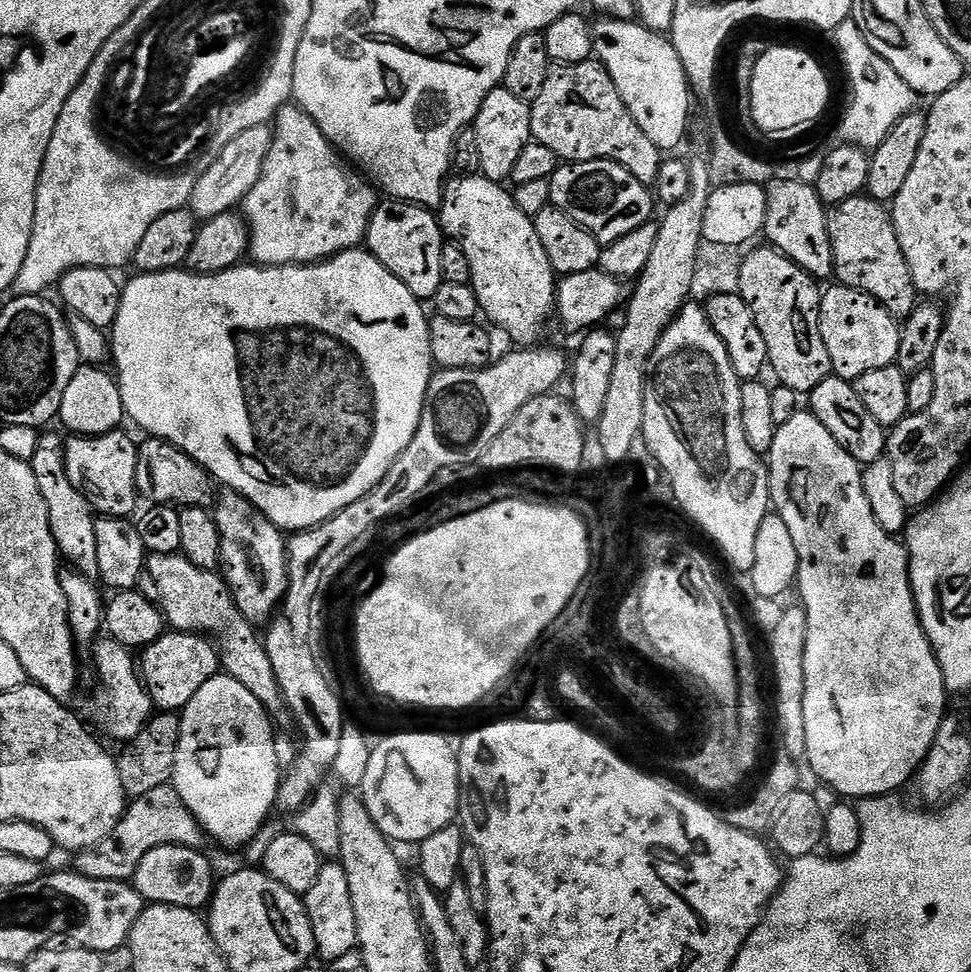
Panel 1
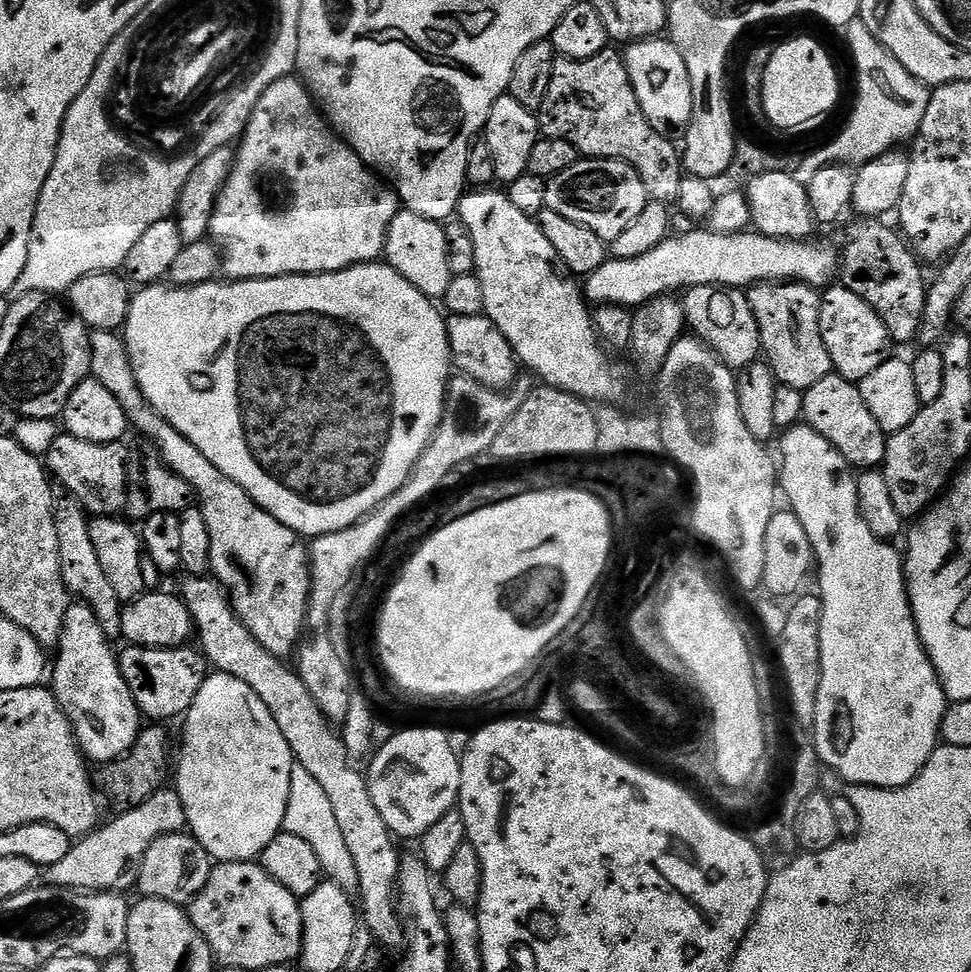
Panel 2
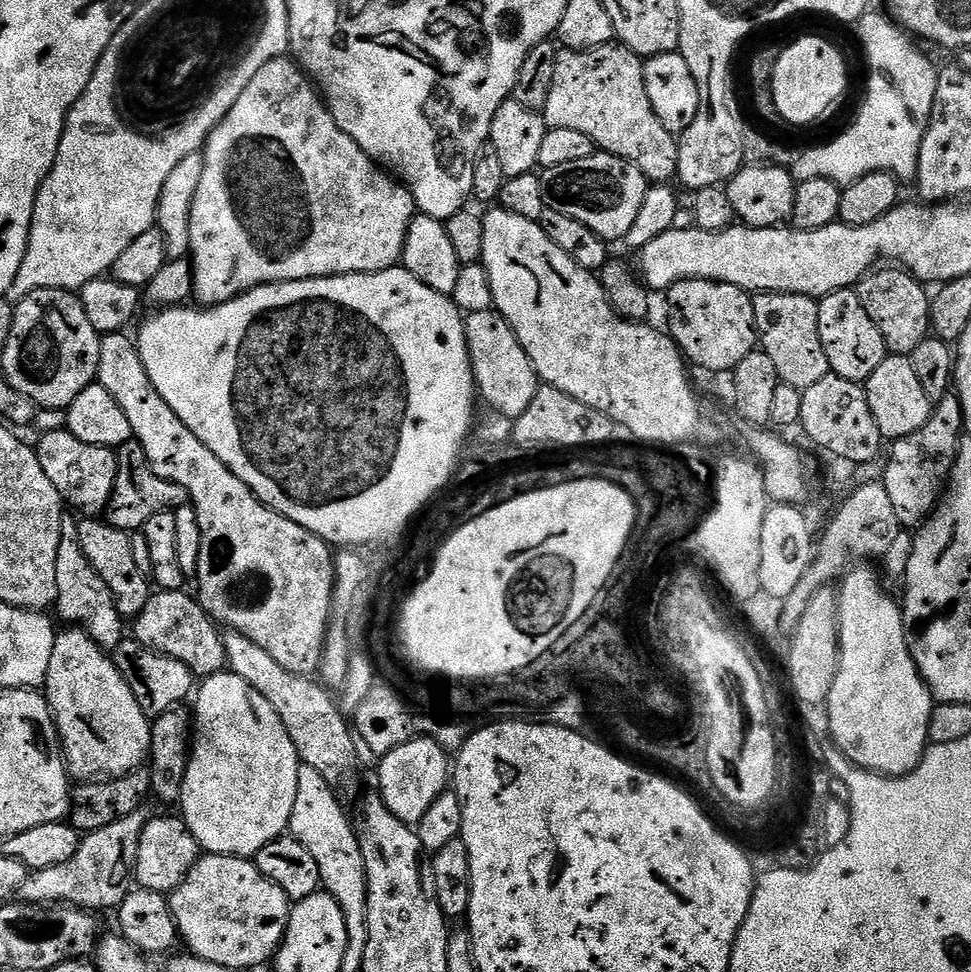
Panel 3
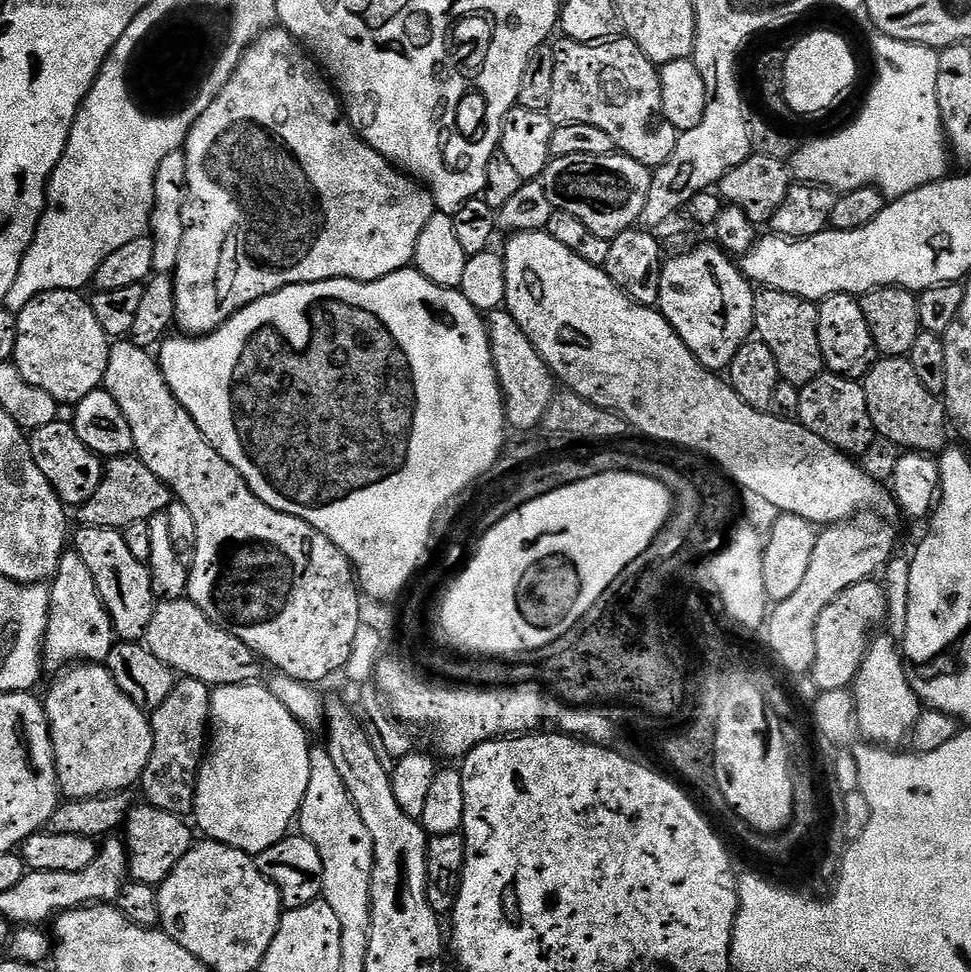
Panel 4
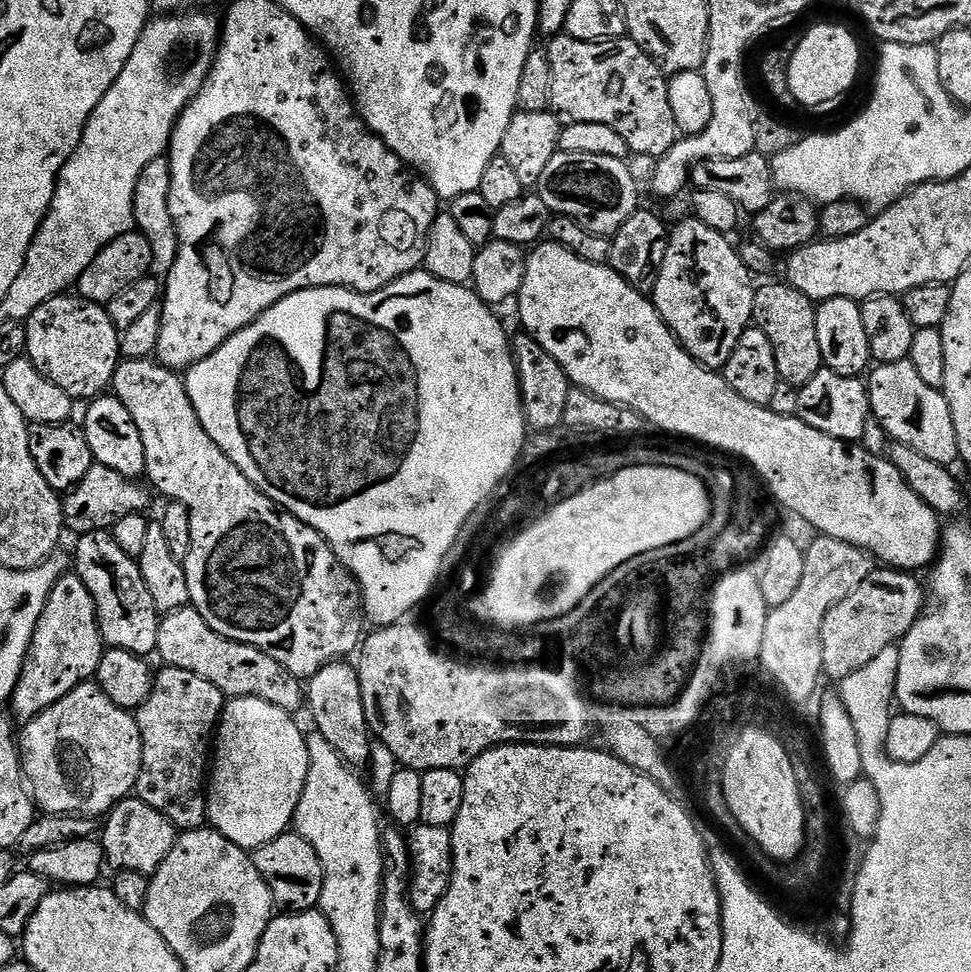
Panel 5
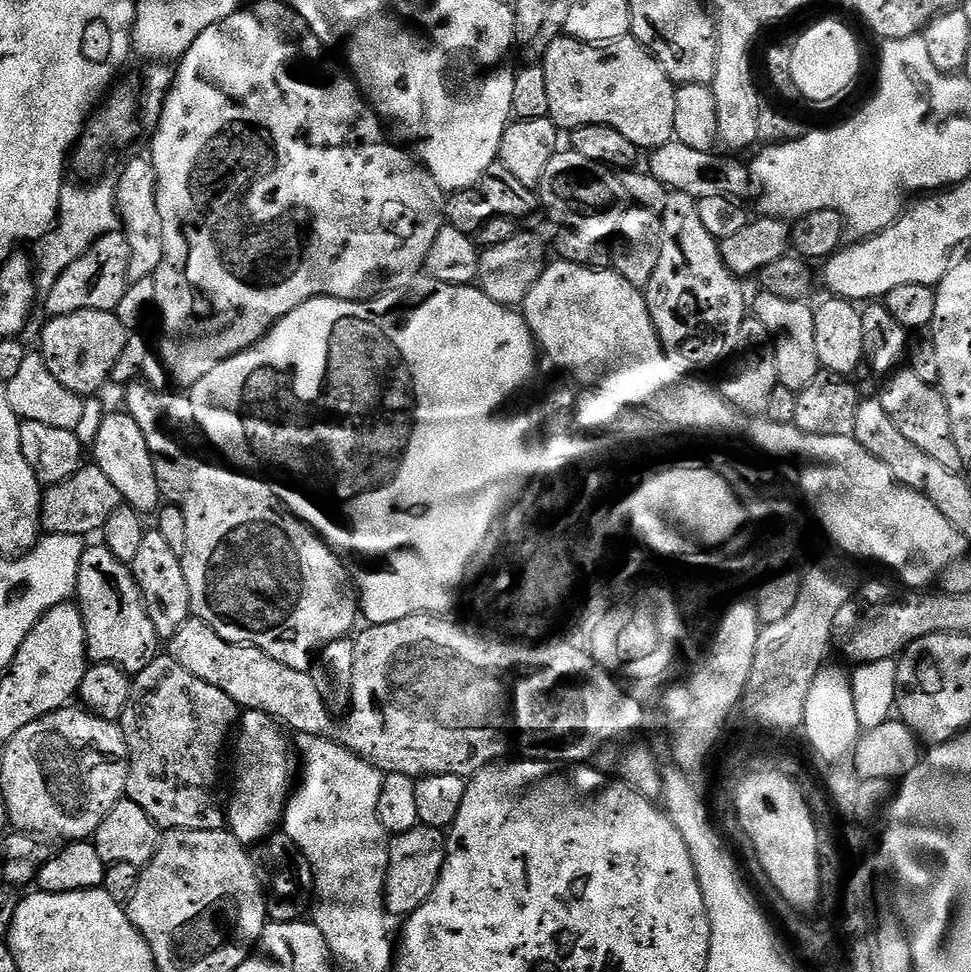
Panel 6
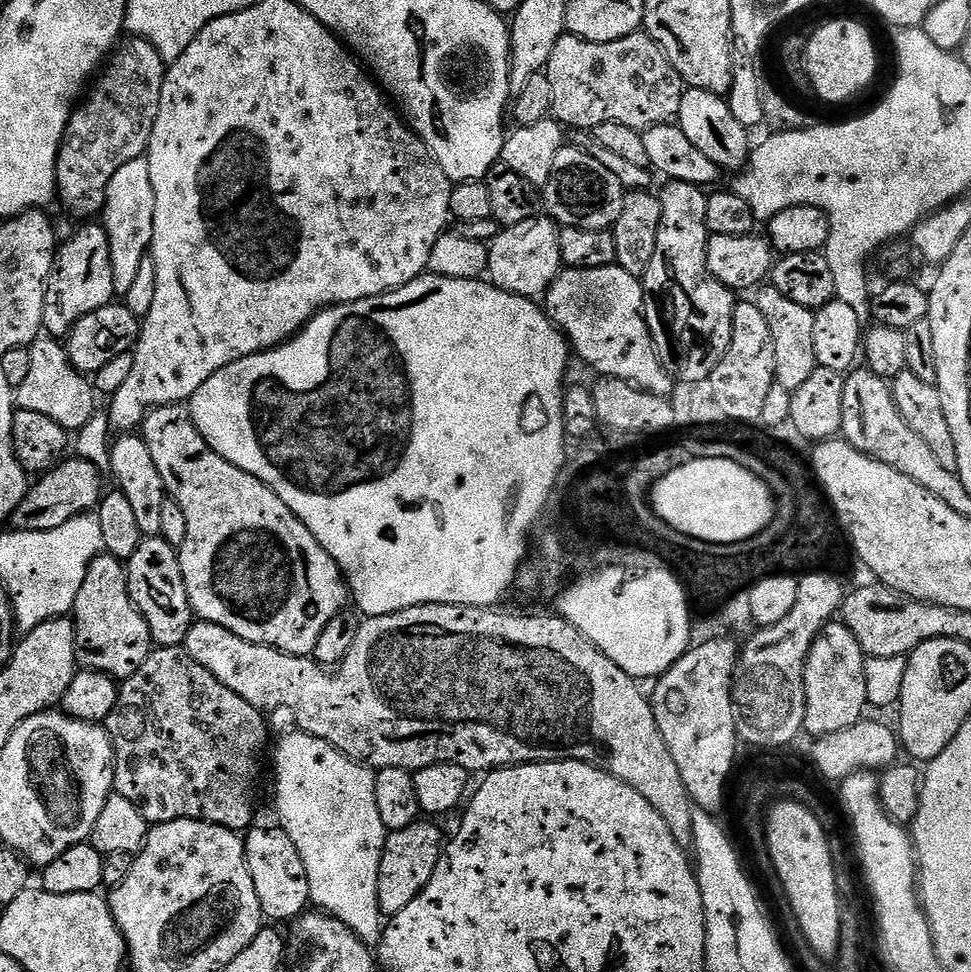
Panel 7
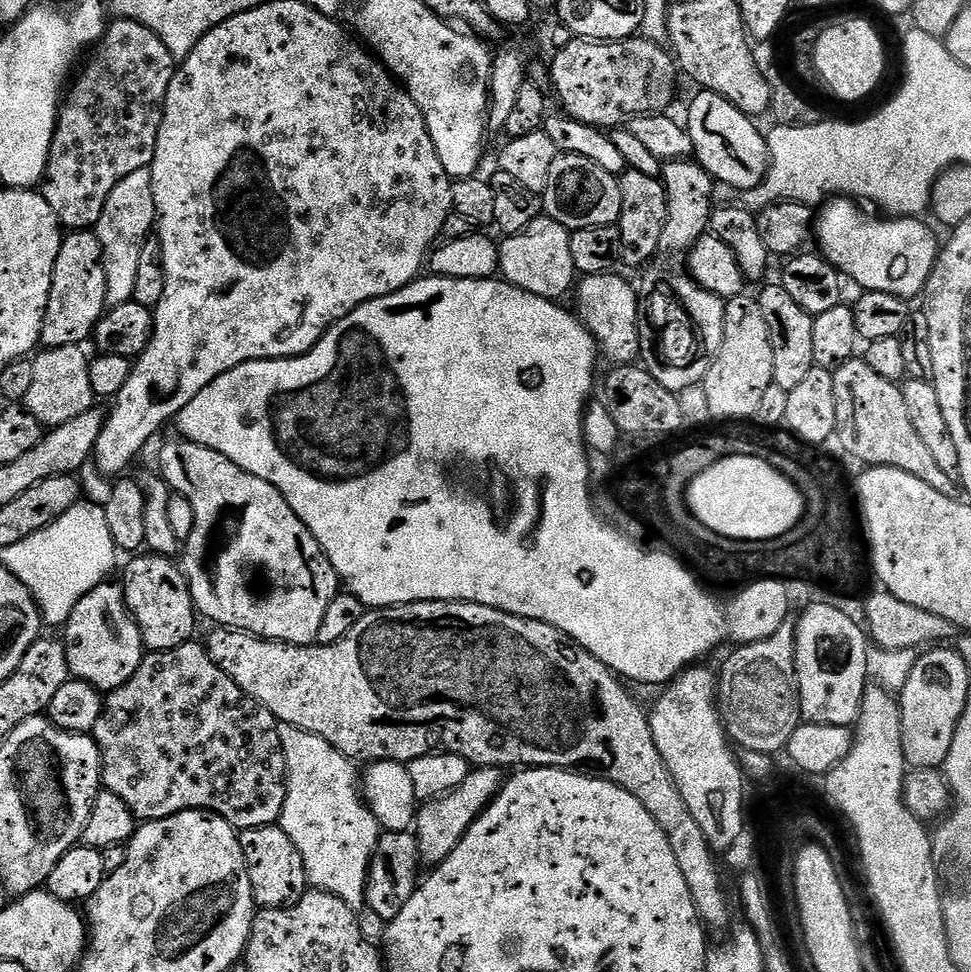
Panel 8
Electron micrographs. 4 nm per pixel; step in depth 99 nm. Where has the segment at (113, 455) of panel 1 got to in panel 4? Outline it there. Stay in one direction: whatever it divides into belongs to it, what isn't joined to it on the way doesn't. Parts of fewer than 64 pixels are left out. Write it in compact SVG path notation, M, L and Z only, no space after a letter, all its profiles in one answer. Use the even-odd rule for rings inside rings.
M57 419L50 422L50 426L37 428L31 433L30 443L38 470L46 474L46 482L50 482L50 486L59 494L65 505L79 506L94 498L94 490L98 490L104 477L105 461L97 452L90 450L90 446L86 446L82 438L78 438L71 424Z

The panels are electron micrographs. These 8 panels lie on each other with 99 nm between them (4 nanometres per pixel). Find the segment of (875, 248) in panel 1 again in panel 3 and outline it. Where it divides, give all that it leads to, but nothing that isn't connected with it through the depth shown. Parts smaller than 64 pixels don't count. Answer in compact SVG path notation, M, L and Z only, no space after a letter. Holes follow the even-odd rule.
M899 266L880 267L863 276L860 283L855 285L854 291L858 294L866 314L870 314L874 326L878 326L882 333L882 342L886 342L889 353L893 356L911 357L914 346L930 336L932 302L929 289Z

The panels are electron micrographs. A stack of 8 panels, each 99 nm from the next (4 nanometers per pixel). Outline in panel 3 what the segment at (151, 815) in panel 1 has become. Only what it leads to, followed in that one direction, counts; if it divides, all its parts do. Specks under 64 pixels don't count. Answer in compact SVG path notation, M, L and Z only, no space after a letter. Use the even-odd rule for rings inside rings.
M147 807L139 808L134 810L134 814L126 814L126 818L118 818L118 822L111 826L102 826L102 830L87 833L81 839L74 858L67 862L46 866L46 870L29 871L20 887L19 899L25 904L72 904L93 914L100 914L103 908L119 909L126 894L134 887L138 842L150 819L148 811Z

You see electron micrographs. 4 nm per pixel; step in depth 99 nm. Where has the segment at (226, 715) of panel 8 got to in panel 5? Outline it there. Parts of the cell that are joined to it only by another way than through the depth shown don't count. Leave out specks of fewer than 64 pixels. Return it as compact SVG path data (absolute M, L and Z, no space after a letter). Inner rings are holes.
M161 667L161 672L155 673L152 681L152 692L146 697L145 702L139 708L135 709L136 725L140 731L142 738L142 766L140 767L140 776L136 779L134 789L135 795L142 802L146 802L146 806L154 806L154 810L158 810L176 825L180 830L191 830L194 828L205 827L208 819L208 798L206 795L206 777L210 772L210 749L214 744L214 733L220 722L220 715L224 712L226 697L222 690L218 690L218 686L214 686L214 682L206 682L206 678L202 678L198 674L194 674L190 670L182 670L181 668Z

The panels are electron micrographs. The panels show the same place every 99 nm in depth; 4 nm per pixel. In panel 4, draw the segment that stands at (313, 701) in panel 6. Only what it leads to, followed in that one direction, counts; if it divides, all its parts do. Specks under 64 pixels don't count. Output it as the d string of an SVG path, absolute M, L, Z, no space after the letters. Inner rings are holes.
M187 598L161 600L157 603L154 614L150 618L150 626L144 635L143 643L152 651L154 658L158 658L158 662L164 663L174 673L190 680L200 680L209 686L251 684L261 679L262 661L255 652L250 650L250 646L246 646L246 642L234 638L234 634L230 634L225 628L218 626L210 618L206 618L203 610L193 600Z

